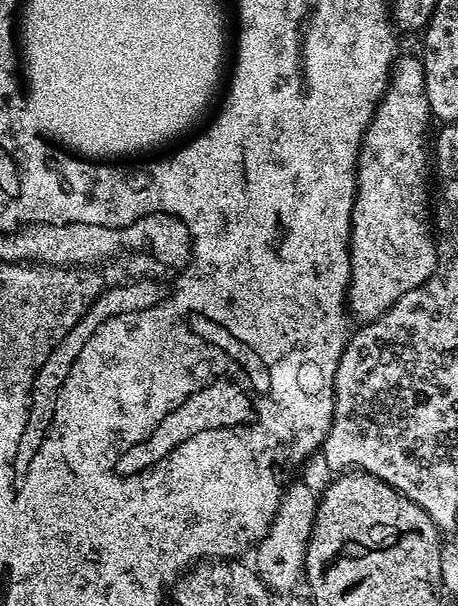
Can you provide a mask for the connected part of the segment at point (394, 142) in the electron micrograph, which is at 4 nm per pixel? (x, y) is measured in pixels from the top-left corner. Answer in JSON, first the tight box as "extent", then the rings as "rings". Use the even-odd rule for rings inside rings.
{"extent":[347,54,437,324],"rings":[[[416,54],[406,59],[398,58],[357,153],[357,195],[353,199],[349,230],[351,273],[347,311],[354,320],[361,319],[362,324],[381,318],[384,311],[391,309],[391,305],[403,297],[403,293],[426,283],[437,270],[437,241],[431,222],[431,187],[425,184],[425,178],[431,175],[431,155],[425,152],[429,123],[431,112],[420,58]]]}

